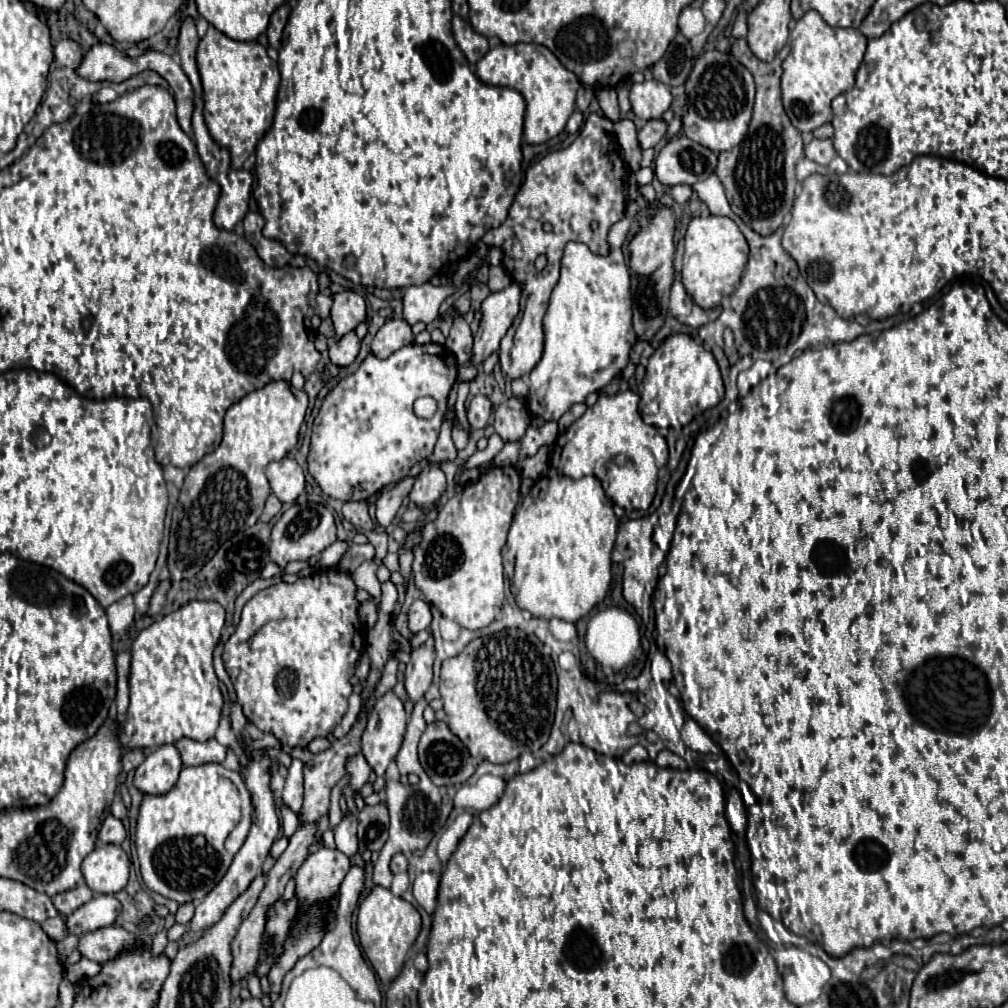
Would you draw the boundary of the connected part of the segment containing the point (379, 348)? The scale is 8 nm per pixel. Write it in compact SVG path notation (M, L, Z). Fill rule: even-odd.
M392 319L376 333L372 341L372 353L378 359L386 359L400 347L412 345L412 343L414 343L414 335L410 331L410 325L404 319Z

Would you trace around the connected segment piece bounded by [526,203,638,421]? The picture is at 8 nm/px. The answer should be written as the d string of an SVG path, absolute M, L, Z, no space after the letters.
M630 203L626 217L608 233L612 251L608 257L594 255L584 243L570 241L564 249L560 279L552 291L544 315L544 355L530 373L530 395L526 401L534 417L558 421L572 405L606 387L630 361L636 333L632 331L630 273L622 257L622 243L630 225L638 221L638 203Z

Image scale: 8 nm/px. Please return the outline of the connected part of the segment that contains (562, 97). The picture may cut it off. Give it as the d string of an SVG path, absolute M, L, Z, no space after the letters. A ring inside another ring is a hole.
M516 43L512 47L498 45L490 49L476 63L476 75L480 81L488 85L510 87L522 93L522 97L526 97L528 107L524 121L524 139L528 143L532 145L544 143L566 129L566 121L574 111L574 99L580 81L544 45L534 45L534 43Z

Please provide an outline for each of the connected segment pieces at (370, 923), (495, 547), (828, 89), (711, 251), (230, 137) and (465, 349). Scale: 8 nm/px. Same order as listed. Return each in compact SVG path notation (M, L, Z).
M376 885L370 891L370 895L360 903L356 931L358 931L360 945L366 953L372 969L376 971L380 981L384 985L388 985L392 979L396 979L400 975L404 959L406 959L406 951L412 947L412 943L416 941L416 937L420 933L420 913L402 897L392 895L390 889Z
M492 467L482 473L478 481L456 491L452 499L440 509L440 517L428 523L420 541L412 547L414 553L414 585L422 591L424 599L434 605L444 617L456 621L464 629L484 629L488 627L502 609L504 603L504 571L500 551L506 543L506 533L512 523L516 505L520 501L520 471L516 467Z
M808 11L798 19L790 35L790 55L782 63L782 103L798 131L814 131L832 119L832 99L854 87L868 39L858 29L830 27L816 11Z
M720 215L694 217L684 237L682 283L696 305L700 305L702 309L712 309L720 303L722 297L732 295L736 283L742 277L746 259L748 243L732 219Z
M212 25L198 45L196 61L204 87L204 119L208 131L216 143L230 149L232 167L242 169L258 141L272 127L276 91L280 85L278 65L258 41L234 41Z
M454 315L454 325L450 329L450 335L446 339L446 351L450 351L456 361L460 363L468 363L468 359L472 357L472 331L468 327L468 323L460 317Z

